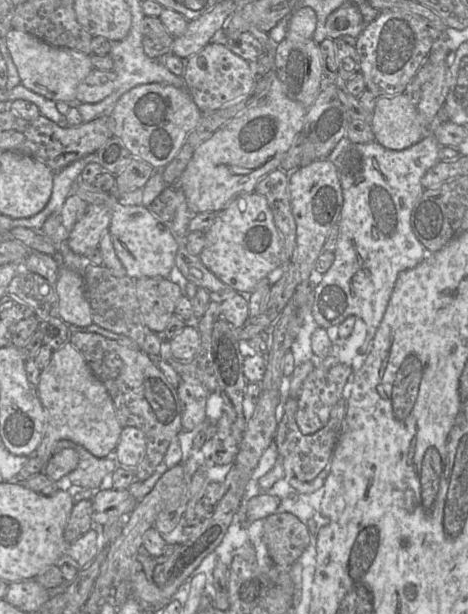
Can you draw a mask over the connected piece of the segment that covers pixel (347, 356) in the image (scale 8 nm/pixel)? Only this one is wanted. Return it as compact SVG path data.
M357 317L353 331L347 338L339 336L337 325L330 326L325 330L332 343L329 356L334 356L345 365L352 367L355 357L360 355L358 349L366 339L367 326L365 322Z

